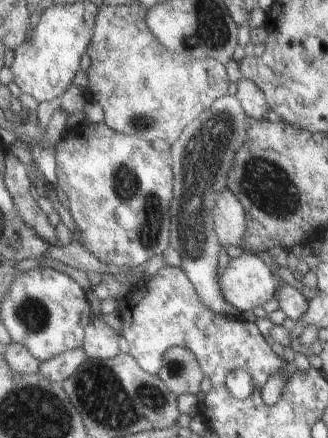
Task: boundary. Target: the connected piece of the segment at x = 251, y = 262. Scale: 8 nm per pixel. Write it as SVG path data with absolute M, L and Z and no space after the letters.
M247 252L229 260L219 281L225 299L240 313L263 306L278 288L271 268L258 255Z

